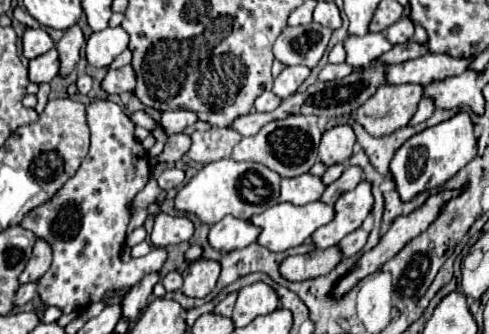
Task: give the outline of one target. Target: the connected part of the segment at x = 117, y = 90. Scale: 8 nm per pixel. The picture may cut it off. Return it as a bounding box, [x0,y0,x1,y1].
[101,65,135,95]

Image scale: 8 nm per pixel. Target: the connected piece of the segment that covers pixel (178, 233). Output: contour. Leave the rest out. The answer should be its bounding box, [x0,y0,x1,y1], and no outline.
[149,203,193,247]

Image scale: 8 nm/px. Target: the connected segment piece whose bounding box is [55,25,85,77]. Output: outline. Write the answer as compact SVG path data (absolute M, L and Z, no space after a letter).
M73 25L65 31L61 41L55 45L55 49L59 53L59 61L61 61L61 67L59 67L61 77L67 77L73 71L73 67L79 63L79 51L81 51L83 43L85 43L85 39L83 39L79 25Z

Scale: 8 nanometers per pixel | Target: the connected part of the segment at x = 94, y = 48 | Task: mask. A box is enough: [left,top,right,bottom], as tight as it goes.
[85,27,129,67]

